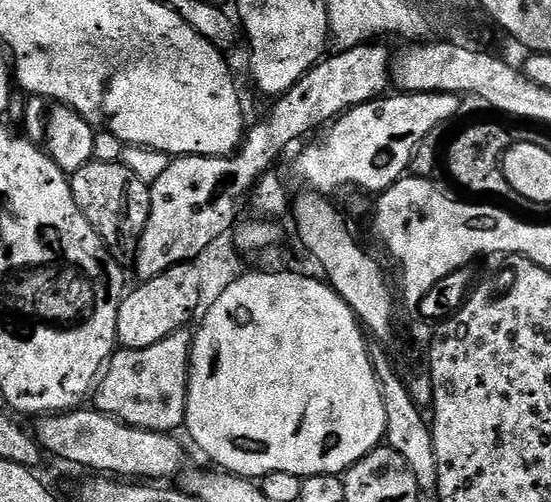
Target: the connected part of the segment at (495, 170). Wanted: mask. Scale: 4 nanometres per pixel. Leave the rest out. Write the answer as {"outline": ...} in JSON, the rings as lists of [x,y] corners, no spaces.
{"outline":[[[479,122],[476,126],[467,126],[452,142],[450,139],[446,147],[445,170],[447,166],[452,180],[457,185],[464,186],[471,194],[495,194],[494,201],[504,207],[514,208],[516,211],[528,209],[529,203],[517,196],[509,180],[505,180],[503,154],[512,141],[512,135],[507,135],[495,122]]]}

